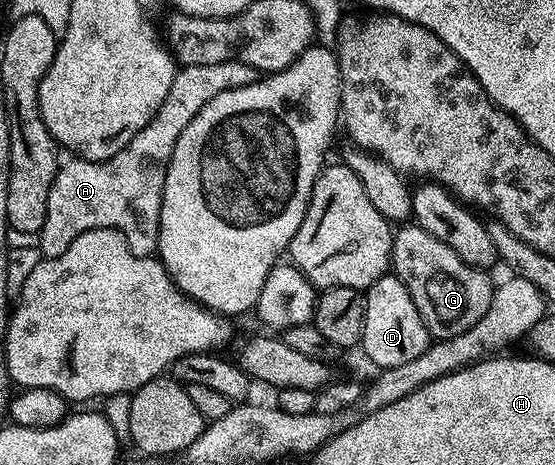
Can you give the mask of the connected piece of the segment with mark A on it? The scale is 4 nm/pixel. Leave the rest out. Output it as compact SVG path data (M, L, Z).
M236 58L220 64L182 66L175 73L172 88L168 88L168 96L164 96L164 104L160 104L156 116L152 116L116 156L103 162L90 162L77 156L71 157L71 162L63 161L48 192L48 216L40 235L43 258L58 258L76 236L96 228L121 232L128 248L138 258L157 255L164 180L180 132L192 124L196 112L200 112L208 100L225 90L257 82L259 77L259 71Z

